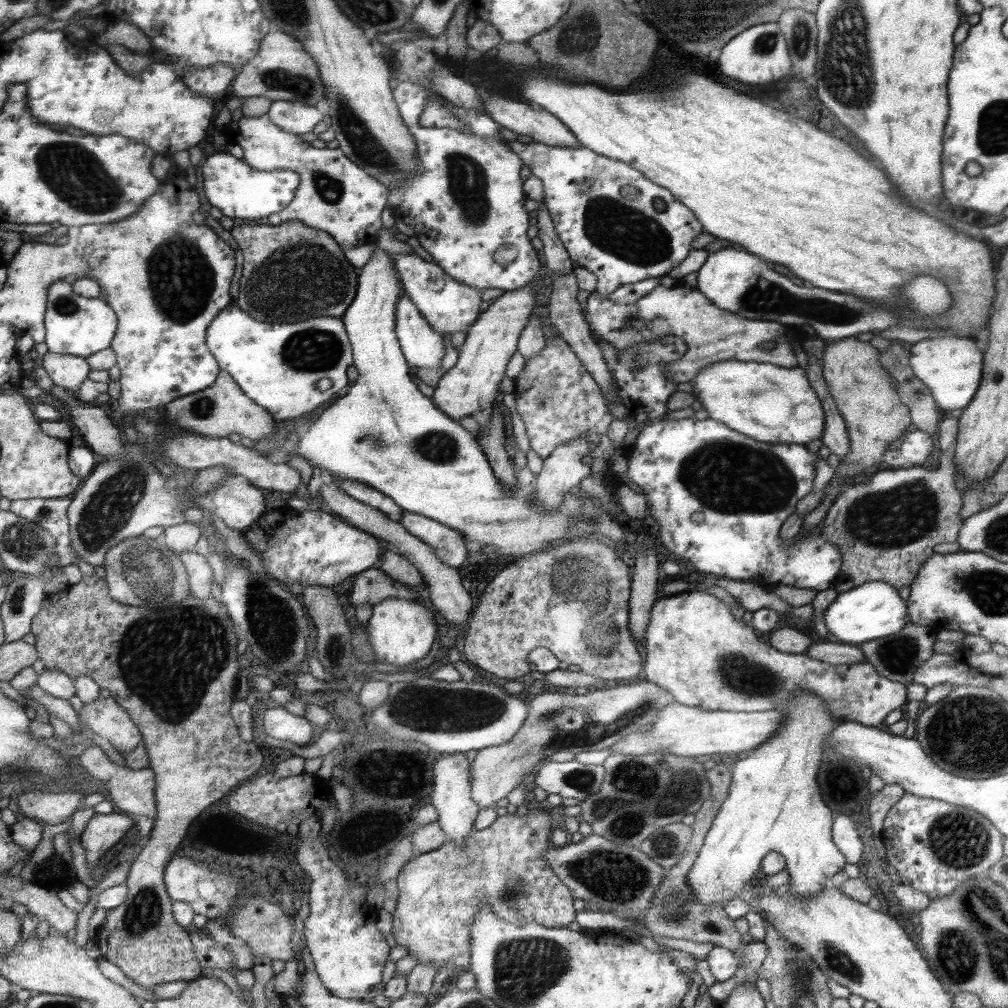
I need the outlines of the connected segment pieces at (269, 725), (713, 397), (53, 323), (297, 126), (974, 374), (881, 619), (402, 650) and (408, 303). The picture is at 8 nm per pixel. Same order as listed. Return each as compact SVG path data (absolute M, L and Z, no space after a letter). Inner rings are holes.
M274 704L264 712L264 730L272 738L289 740L301 748L308 746L314 734L311 722L305 717L291 714L283 706Z
M726 360L720 364L709 364L704 372L699 372L689 383L695 400L702 403L708 412L708 419L720 420L728 424L728 428L736 428L736 432L744 432L744 436L752 436L754 440L770 442L770 444L806 444L812 440L822 440L826 428L826 411L822 401L815 392L805 370L798 368L780 368L774 364L756 364L756 362L738 362ZM774 406L786 412L774 412Z
M56 280L49 288L47 310L47 345L49 352L73 354L89 359L97 352L113 347L119 331L119 316L107 301L82 296L75 290L75 284Z
M276 100L268 109L267 115L276 125L288 132L306 134L310 132L320 120L320 108L310 104L300 104L295 101ZM294 102L294 104L292 104Z
M957 337L936 338L915 342L910 352L910 366L913 373L932 391L937 405L944 410L965 409L979 390L983 378L983 352L978 350L974 338Z
M872 581L840 592L836 600L824 610L823 617L830 638L838 638L846 644L863 644L902 631L907 626L906 611L906 602L898 595L894 585Z
M402 598L384 599L373 606L373 613L367 624L366 631L370 633L370 645L374 649L377 662L392 664L392 666L410 666L430 652L436 640L436 622L434 614L414 602Z
M404 290L396 307L399 344L412 368L437 368L447 355L443 336L419 311L419 307Z

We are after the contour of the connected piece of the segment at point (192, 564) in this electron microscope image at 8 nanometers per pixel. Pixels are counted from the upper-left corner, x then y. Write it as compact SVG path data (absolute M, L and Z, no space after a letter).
M190 551L183 552L178 555L178 558L183 562L187 570L191 594L196 597L204 596L204 598L210 598L212 583L215 579L212 568L207 561L207 556Z

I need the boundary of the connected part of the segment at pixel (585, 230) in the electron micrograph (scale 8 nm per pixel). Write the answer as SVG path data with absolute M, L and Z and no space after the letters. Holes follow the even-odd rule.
M506 140L512 150L524 159L536 178L543 182L544 203L548 207L556 235L573 260L574 268L586 268L597 278L595 292L600 295L612 294L628 284L635 284L648 278L661 278L678 266L690 248L690 240L704 228L699 218L678 200L663 185L657 185L645 173L619 160L612 160L586 147L566 148L540 144L521 143ZM580 180L588 180L588 194L580 192Z

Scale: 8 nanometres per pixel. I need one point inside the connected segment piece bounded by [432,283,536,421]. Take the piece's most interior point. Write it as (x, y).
(471, 385)

